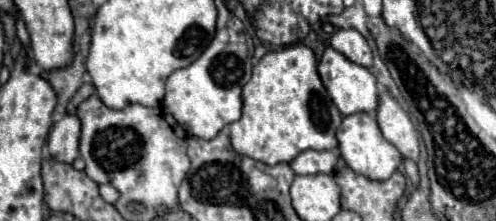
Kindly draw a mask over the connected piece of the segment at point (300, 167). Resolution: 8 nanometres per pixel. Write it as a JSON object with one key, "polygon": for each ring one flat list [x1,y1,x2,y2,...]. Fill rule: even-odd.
{"polygon":[[303,151,291,163,297,175,315,175,315,173,331,175,335,171,335,165,337,165,337,155,333,151]]}

